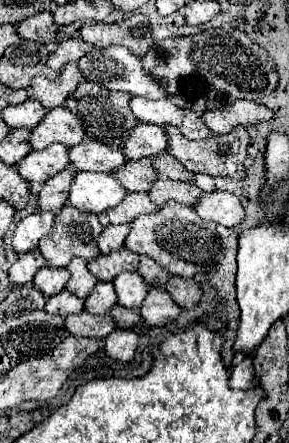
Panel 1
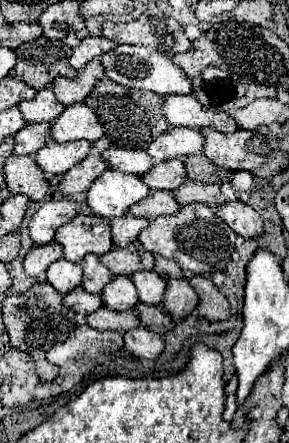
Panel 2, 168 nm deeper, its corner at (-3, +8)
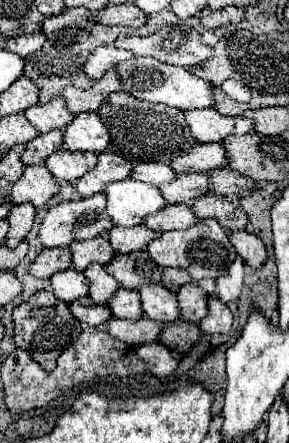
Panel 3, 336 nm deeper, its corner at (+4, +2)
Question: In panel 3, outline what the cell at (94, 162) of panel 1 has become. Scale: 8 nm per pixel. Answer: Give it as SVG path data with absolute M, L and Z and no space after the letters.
M143 162L133 168L131 178L153 184L153 186L163 186L167 182L173 182L173 178L177 178L177 174L173 168L169 168L163 162Z

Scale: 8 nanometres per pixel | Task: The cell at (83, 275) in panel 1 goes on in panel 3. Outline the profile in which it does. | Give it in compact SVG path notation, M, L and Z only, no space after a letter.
M91 264L85 270L85 276L91 282L89 298L97 304L107 304L109 298L113 296L113 292L117 292L117 288L119 288L119 282L111 274L107 274L101 264Z

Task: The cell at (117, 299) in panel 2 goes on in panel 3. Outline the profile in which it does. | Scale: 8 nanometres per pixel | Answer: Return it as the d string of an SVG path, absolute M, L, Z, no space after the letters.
M119 288L113 298L109 300L109 308L113 310L115 318L125 318L125 320L139 320L143 316L141 310L141 298L137 290L125 290Z

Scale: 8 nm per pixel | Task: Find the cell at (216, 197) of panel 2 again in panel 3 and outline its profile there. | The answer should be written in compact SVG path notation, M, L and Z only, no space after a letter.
M201 196L193 200L191 210L197 218L215 218L227 230L247 230L249 216L241 206L235 206L225 196Z

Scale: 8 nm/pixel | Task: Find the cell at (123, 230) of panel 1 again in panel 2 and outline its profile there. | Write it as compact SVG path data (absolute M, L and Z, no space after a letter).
M120 216L116 220L110 220L110 228L112 228L112 242L116 246L128 246L130 242L134 242L140 234L142 228L148 226L148 220L144 218L136 218L136 216Z

